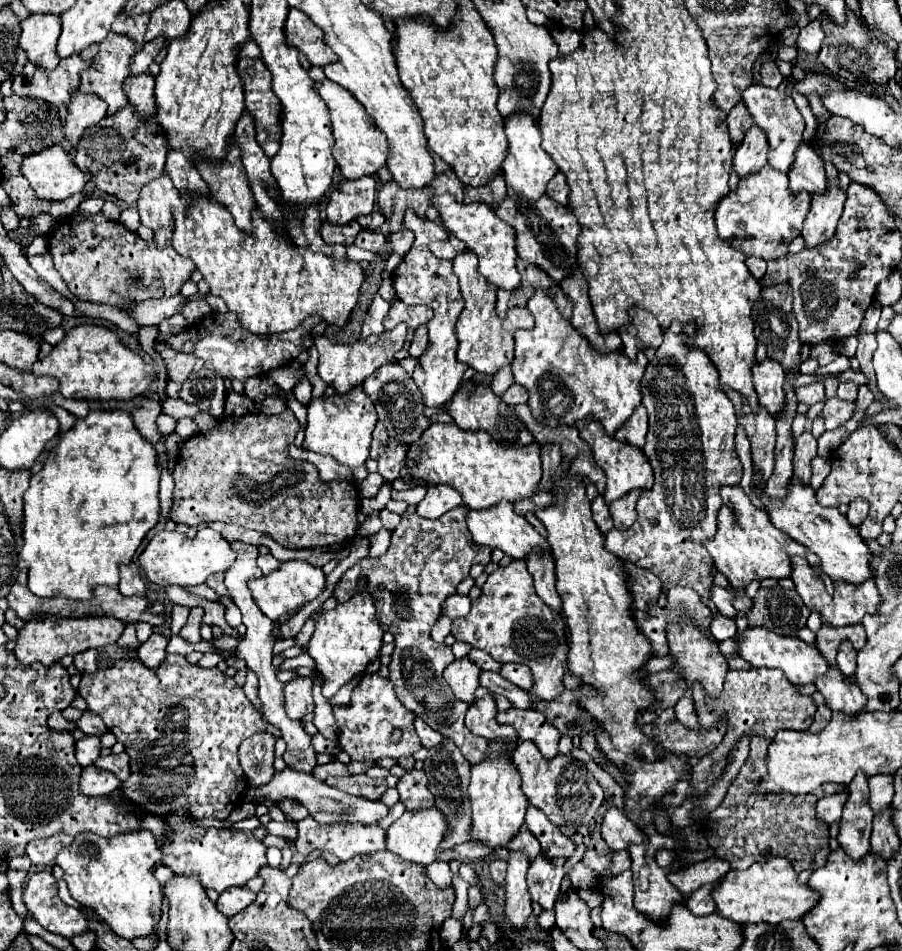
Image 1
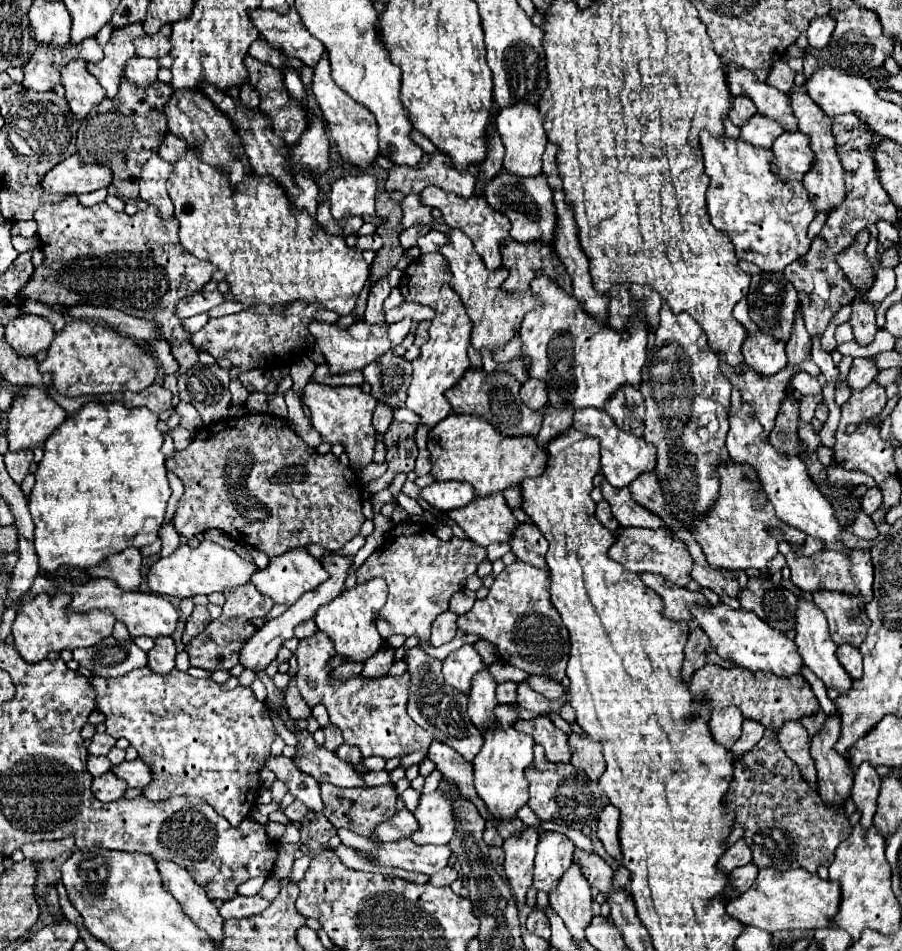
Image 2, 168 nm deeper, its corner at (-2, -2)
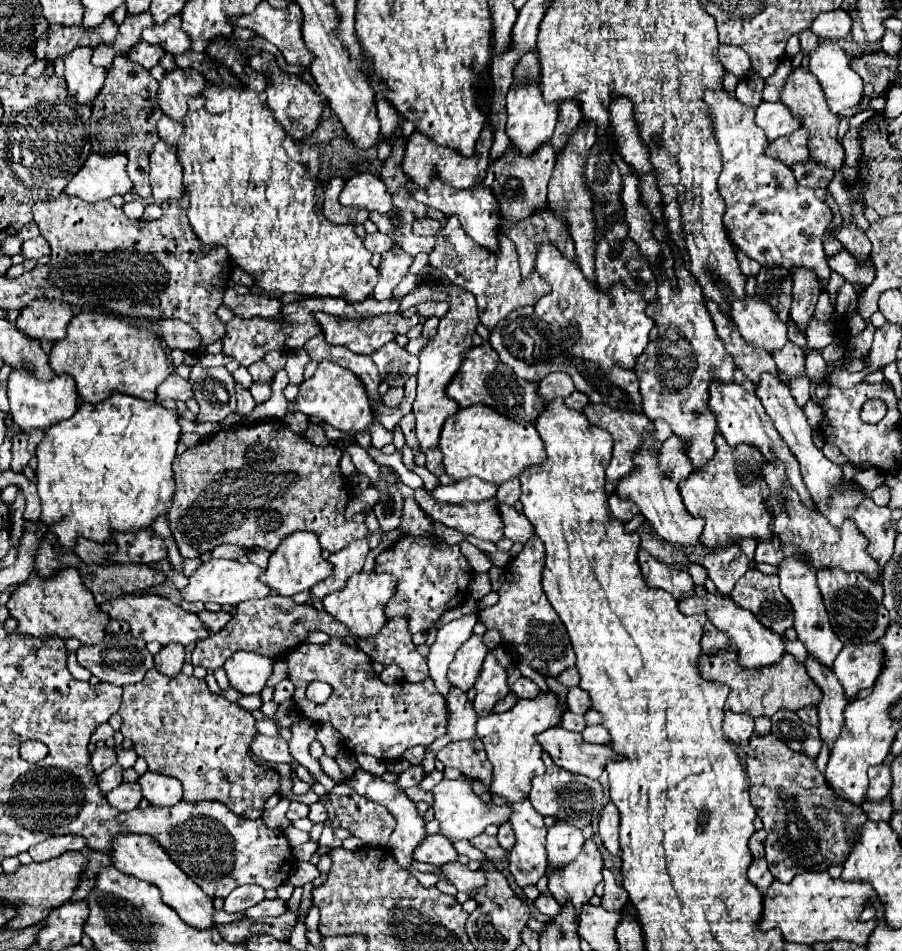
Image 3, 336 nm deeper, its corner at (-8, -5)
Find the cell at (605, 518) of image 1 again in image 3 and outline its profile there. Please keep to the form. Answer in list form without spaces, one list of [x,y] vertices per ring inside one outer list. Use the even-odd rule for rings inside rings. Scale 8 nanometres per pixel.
[[[612,494],[612,496],[608,498],[608,504],[610,504],[610,514],[612,514],[612,518],[616,518],[616,520],[620,520],[620,522],[628,522],[628,520],[632,520],[632,518],[640,512],[632,502],[626,502],[626,500],[618,498],[616,494]]]

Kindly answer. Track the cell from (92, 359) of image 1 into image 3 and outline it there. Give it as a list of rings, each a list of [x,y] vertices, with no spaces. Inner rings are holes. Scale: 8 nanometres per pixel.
[[[88,310],[70,320],[66,338],[50,350],[50,366],[58,376],[72,376],[80,400],[92,404],[106,400],[114,390],[142,400],[154,400],[156,388],[170,374],[162,342],[154,332],[138,330],[120,318]]]

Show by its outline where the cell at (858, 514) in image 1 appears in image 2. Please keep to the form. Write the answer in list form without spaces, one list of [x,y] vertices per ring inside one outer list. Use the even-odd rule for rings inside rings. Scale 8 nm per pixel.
[[[868,489],[866,495],[862,497],[862,511],[864,511],[866,515],[872,515],[880,505],[882,505],[882,495],[880,495],[880,491],[878,491],[878,489]]]

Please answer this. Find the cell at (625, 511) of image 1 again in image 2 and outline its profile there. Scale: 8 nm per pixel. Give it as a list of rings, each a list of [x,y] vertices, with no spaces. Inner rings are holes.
[[[654,471],[640,475],[640,479],[634,479],[634,483],[630,485],[630,493],[636,503],[646,507],[648,511],[656,513],[658,517],[664,515],[664,493],[660,491],[660,479],[656,479]]]

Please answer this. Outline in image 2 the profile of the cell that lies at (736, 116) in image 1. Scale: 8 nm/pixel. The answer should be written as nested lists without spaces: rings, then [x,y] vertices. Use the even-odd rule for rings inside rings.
[[[738,95],[732,99],[732,109],[730,109],[728,117],[736,127],[742,127],[754,113],[756,113],[754,103],[750,99],[744,99],[744,95]]]

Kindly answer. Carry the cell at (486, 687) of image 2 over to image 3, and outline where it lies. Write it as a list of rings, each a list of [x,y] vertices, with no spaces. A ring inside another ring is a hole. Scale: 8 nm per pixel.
[[[492,654],[486,656],[482,672],[478,674],[478,682],[474,688],[476,688],[474,710],[478,716],[490,714],[496,702],[500,702],[510,692],[506,684],[506,670],[496,662]]]

